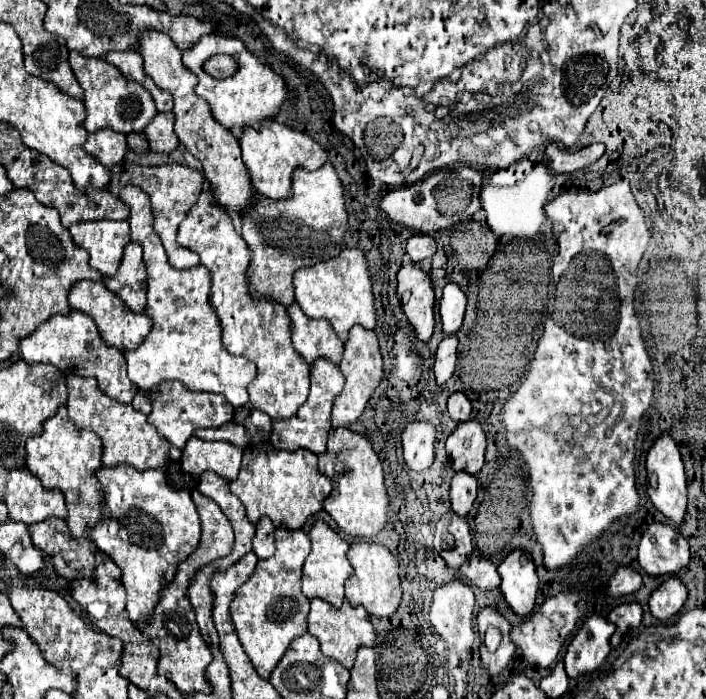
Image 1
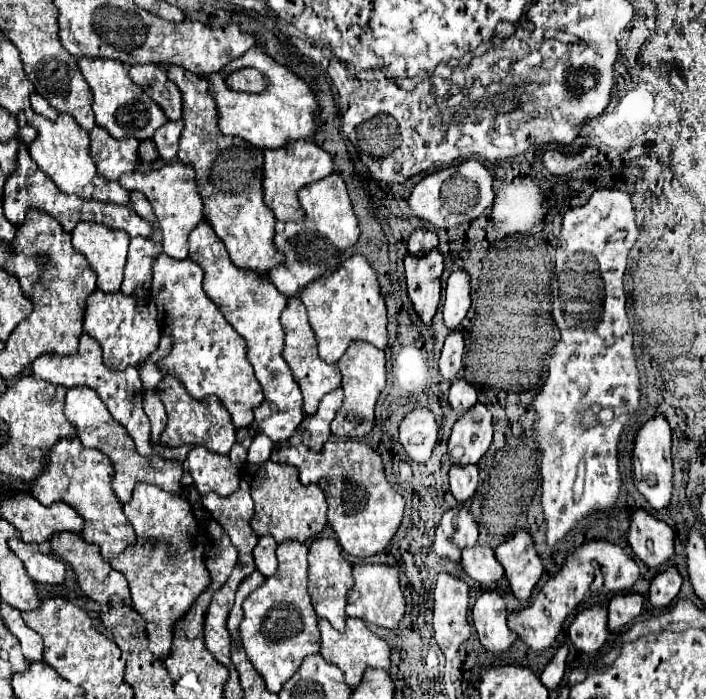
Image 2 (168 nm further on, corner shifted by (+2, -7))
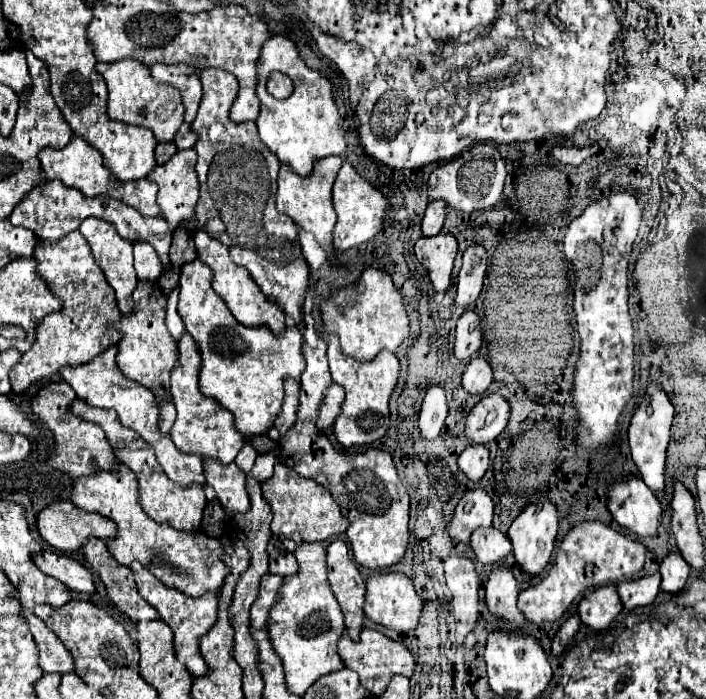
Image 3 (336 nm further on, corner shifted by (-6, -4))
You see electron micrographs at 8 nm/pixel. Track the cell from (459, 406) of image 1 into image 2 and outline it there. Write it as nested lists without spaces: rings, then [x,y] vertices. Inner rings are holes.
[[[463,378],[455,380],[449,388],[449,406],[457,412],[463,414],[471,410],[471,406],[477,404],[477,392],[471,384],[467,384]]]

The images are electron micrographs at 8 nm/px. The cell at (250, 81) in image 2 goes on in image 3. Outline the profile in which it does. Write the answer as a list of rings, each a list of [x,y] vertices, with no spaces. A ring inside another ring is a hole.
[[[271,73],[267,81],[267,91],[275,99],[287,99],[293,93],[293,81],[283,73]]]

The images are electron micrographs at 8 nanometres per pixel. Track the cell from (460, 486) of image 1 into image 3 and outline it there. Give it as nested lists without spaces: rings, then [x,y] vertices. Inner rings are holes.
[[[471,443],[467,449],[459,455],[459,469],[467,475],[471,481],[479,481],[489,467],[489,449],[485,445]]]

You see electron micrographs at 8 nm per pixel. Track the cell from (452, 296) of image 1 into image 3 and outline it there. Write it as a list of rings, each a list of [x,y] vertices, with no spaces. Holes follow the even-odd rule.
[[[471,245],[463,253],[463,267],[457,277],[457,297],[455,303],[461,307],[469,307],[475,303],[483,289],[487,271],[487,251],[483,245]]]

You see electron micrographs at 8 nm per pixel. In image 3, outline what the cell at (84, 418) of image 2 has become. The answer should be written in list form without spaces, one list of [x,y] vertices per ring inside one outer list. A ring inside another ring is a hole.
[[[81,399],[75,401],[73,411],[75,411],[79,417],[83,417],[85,421],[91,421],[91,423],[99,425],[99,427],[105,431],[105,435],[107,435],[107,439],[109,439],[109,443],[111,443],[111,447],[113,447],[117,459],[119,459],[123,465],[127,465],[127,467],[137,475],[139,491],[141,491],[141,507],[145,509],[145,513],[147,513],[153,521],[169,523],[169,525],[173,525],[175,529],[181,529],[181,531],[197,531],[197,529],[199,529],[201,519],[203,519],[203,509],[205,509],[205,503],[207,503],[201,485],[191,485],[191,487],[187,487],[187,489],[175,485],[175,483],[163,473],[163,469],[159,467],[159,463],[157,463],[157,459],[155,459],[155,453],[153,453],[153,447],[151,447],[147,441],[143,441],[135,431],[131,431],[129,427],[123,427],[123,425],[119,423],[115,411],[111,411],[111,409],[109,409],[109,411],[105,411],[105,409],[95,409],[95,407],[87,405],[87,403],[81,401]]]

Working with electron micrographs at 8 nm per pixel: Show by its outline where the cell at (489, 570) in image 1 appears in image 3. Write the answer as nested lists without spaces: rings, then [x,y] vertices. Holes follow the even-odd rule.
[[[495,527],[475,529],[475,533],[471,535],[471,547],[477,555],[477,561],[481,561],[483,565],[503,563],[511,553],[511,541]]]

